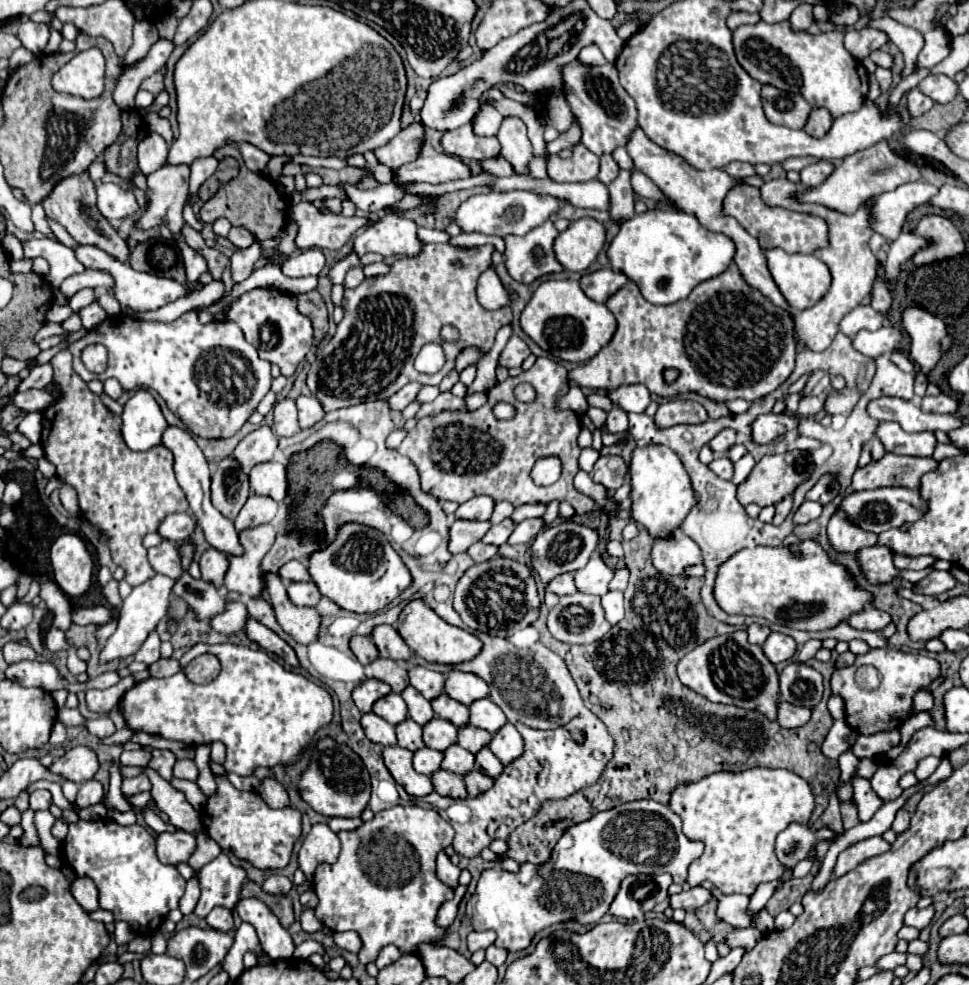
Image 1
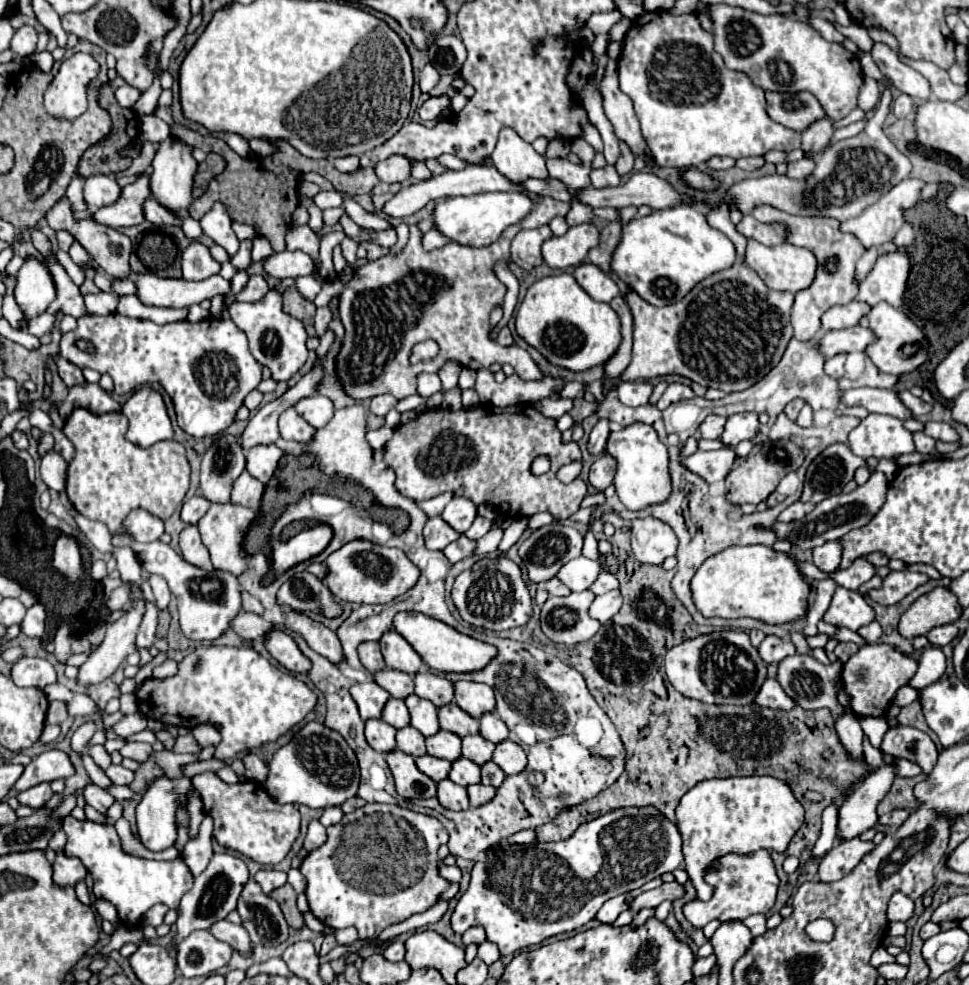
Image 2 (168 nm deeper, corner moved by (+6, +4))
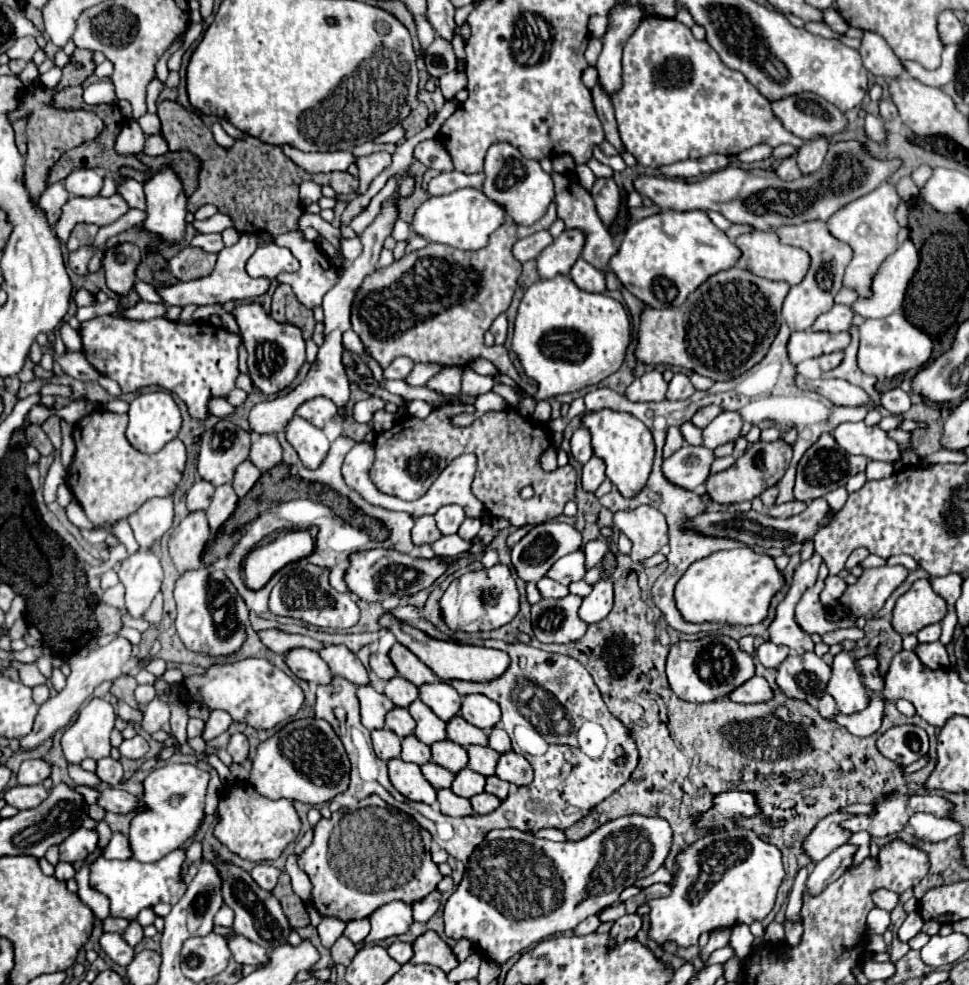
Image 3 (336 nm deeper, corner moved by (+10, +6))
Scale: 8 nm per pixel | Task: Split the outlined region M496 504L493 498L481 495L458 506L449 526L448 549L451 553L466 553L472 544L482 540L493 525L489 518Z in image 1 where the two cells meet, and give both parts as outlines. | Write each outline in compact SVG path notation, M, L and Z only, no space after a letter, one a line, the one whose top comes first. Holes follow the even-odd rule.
M488 495L476 496L463 502L454 512L453 518L461 520L488 520L492 517L497 502Z
M450 520L448 549L453 554L468 551L472 544L482 540L493 524L490 520Z

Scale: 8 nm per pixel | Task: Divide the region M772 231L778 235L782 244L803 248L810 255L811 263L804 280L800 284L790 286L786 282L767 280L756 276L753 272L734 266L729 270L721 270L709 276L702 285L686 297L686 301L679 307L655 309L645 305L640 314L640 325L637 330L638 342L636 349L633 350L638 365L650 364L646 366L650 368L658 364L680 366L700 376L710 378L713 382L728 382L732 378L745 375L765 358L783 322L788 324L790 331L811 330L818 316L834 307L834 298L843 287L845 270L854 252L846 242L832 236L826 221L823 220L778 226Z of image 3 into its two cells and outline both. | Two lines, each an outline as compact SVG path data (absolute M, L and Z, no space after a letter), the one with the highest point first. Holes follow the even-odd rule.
M810 220L797 225L778 226L772 230L778 235L782 244L803 248L810 255L811 263L806 276L800 284L790 287L783 302L783 321L790 331L803 332L811 330L818 316L825 314L834 307L834 298L843 287L846 267L851 262L854 252L846 242L837 240L827 228L826 221Z
M736 266L721 270L695 288L679 307L655 309L645 305L634 357L640 366L680 366L713 382L743 376L768 354L784 322L782 307L790 287L786 282L767 280Z

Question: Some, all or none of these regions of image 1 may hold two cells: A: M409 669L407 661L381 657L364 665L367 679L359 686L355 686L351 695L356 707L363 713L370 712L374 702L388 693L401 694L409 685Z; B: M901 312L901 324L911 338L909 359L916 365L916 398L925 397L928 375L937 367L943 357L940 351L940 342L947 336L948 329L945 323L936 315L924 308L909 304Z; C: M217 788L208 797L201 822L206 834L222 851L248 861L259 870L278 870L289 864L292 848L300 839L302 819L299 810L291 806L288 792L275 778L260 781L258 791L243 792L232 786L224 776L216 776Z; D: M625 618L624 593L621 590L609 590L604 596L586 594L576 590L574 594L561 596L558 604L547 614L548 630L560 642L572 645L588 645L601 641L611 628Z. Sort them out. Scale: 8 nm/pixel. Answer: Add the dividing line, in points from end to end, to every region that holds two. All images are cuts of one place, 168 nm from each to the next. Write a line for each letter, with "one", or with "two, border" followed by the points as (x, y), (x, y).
A: two, border (367, 678), (373, 677), (385, 682), (391, 691)
B: one
C: two, border (257, 792), (273, 808), (290, 806)
D: two, border (601, 597), (600, 605), (605, 619), (610, 625)

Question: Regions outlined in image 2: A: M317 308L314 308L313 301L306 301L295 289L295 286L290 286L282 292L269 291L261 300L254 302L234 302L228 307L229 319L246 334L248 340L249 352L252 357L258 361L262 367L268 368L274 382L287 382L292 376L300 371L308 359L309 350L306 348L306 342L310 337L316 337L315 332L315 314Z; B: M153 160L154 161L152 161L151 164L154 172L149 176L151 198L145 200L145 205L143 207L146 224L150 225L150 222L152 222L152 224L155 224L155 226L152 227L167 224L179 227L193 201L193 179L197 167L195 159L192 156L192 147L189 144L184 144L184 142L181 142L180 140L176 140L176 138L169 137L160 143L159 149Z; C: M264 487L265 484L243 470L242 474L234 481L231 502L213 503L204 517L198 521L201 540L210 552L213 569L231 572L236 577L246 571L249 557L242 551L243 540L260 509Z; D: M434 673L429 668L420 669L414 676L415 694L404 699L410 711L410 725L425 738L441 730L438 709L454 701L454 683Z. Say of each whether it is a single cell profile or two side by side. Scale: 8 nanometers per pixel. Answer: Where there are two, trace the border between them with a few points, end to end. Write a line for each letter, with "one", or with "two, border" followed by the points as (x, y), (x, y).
A: two, border (282, 295), (281, 307), (302, 323), (308, 337)
B: two, border (151, 197), (173, 213), (183, 217)
C: two, border (231, 502), (245, 505), (256, 512)
D: two, border (415, 695), (429, 699), (438, 708)

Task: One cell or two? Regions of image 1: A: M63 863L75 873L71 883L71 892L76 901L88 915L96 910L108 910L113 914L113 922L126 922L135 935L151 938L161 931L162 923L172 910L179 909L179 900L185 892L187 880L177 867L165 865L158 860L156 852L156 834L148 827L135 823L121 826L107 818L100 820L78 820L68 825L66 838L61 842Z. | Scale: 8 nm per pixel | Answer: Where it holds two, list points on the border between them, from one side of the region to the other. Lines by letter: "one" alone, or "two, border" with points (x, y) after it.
A: two, border (75, 877), (86, 876), (94, 883), (101, 908)

